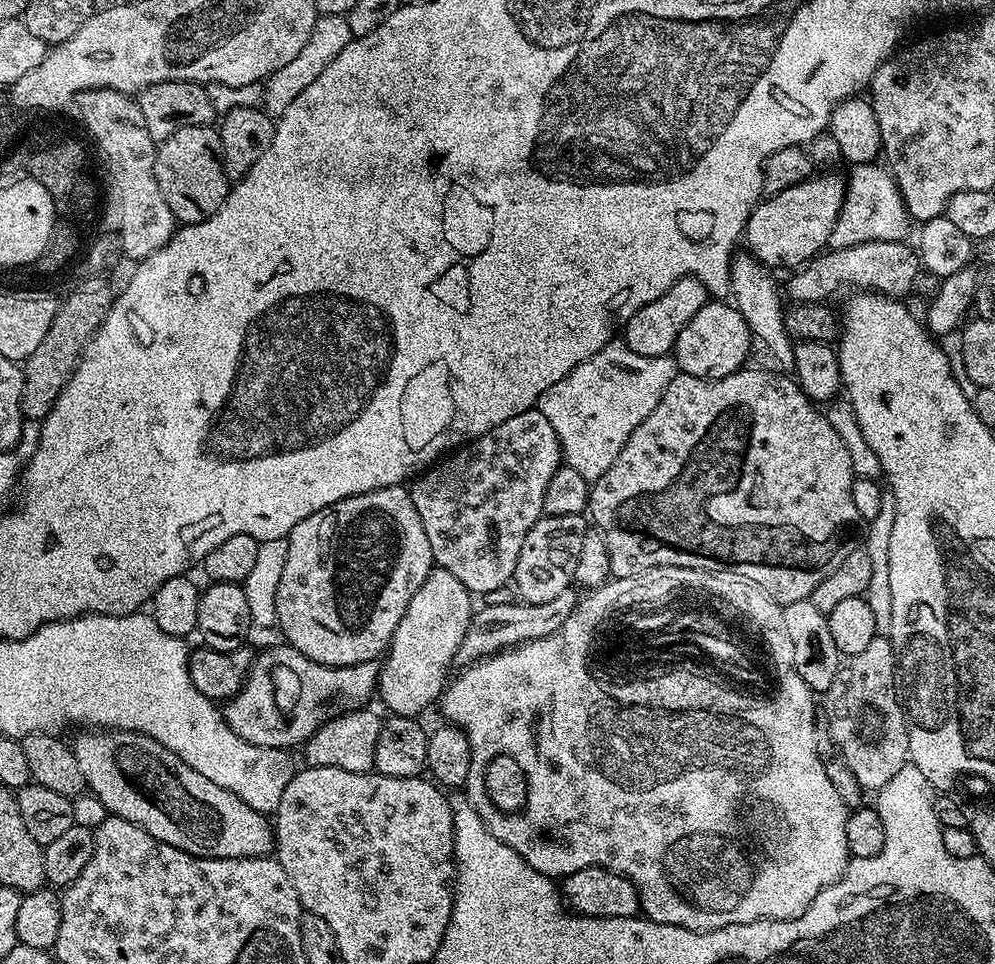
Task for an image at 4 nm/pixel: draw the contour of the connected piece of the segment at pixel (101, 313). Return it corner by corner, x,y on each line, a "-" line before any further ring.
89,275
81,279
73,290
75,296
63,298
62,305
57,307
54,322
46,338
42,338
42,346
38,346
38,350
34,350
34,354
30,354
30,358
23,361
22,410
29,421
43,421
49,410
56,405
58,394
66,386
81,352
92,339
93,333
103,325
104,318
114,301
114,288
112,292
107,282
107,279
99,275

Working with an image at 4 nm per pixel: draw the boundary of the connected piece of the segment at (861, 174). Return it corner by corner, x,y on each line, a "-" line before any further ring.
876,162
856,164
849,169
842,210
828,239
831,249
854,247
870,241
900,242
908,238
912,220
905,209
900,189
889,170
878,165

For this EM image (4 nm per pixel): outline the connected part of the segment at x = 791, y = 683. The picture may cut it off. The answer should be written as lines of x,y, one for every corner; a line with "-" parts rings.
662,566
654,570
646,570
642,574
634,574
630,578
612,578
601,588
591,589
585,596
588,597
585,600
583,597
577,603
570,618
566,618
566,622
562,622
562,626
554,634
550,634
546,638
532,640
528,644
519,644
517,648
510,648
507,652
497,652
494,656
465,667
464,673
457,680
455,677
442,693
438,708
444,711
443,719
449,724
456,725
457,728
464,729
470,742
470,774
466,785
466,799
468,803
476,807
476,813
488,827
488,832
494,834
502,842
506,842
527,864
534,866
534,870
538,870
543,876
563,878
587,868
608,868
611,872
617,872
618,875
631,880
633,886
638,890
643,915
659,924
682,926
686,930
695,932
709,932
731,924
745,924
755,920
793,920
806,914
806,910
810,910
810,902
814,902
814,898
818,898
818,894
822,894
822,890
826,890
826,886
838,882
844,871
848,869
850,857
846,846
846,822
850,809
838,796
838,791
830,782
829,775
826,774
826,769
818,754
818,742
816,741
818,700
812,688
806,686
802,674
798,674
798,670
794,666
792,643
784,635
783,628
786,626
786,618
782,605
766,589
758,586
758,582
753,582
751,578
745,578
742,574
730,574
726,570
711,572
710,570
679,568
678,566

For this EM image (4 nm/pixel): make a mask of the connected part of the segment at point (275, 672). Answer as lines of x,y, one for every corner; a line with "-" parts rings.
286,642
272,644
269,648
257,651
252,658
252,665
244,685
232,696
232,699
223,705
224,720
246,742
263,748
282,748
285,750
299,749
313,734
320,729
322,715
320,708
341,700
344,706
364,706
368,699
373,699
378,688
380,678
380,664
376,660
358,662
354,666
326,666
306,658
298,650
294,650

